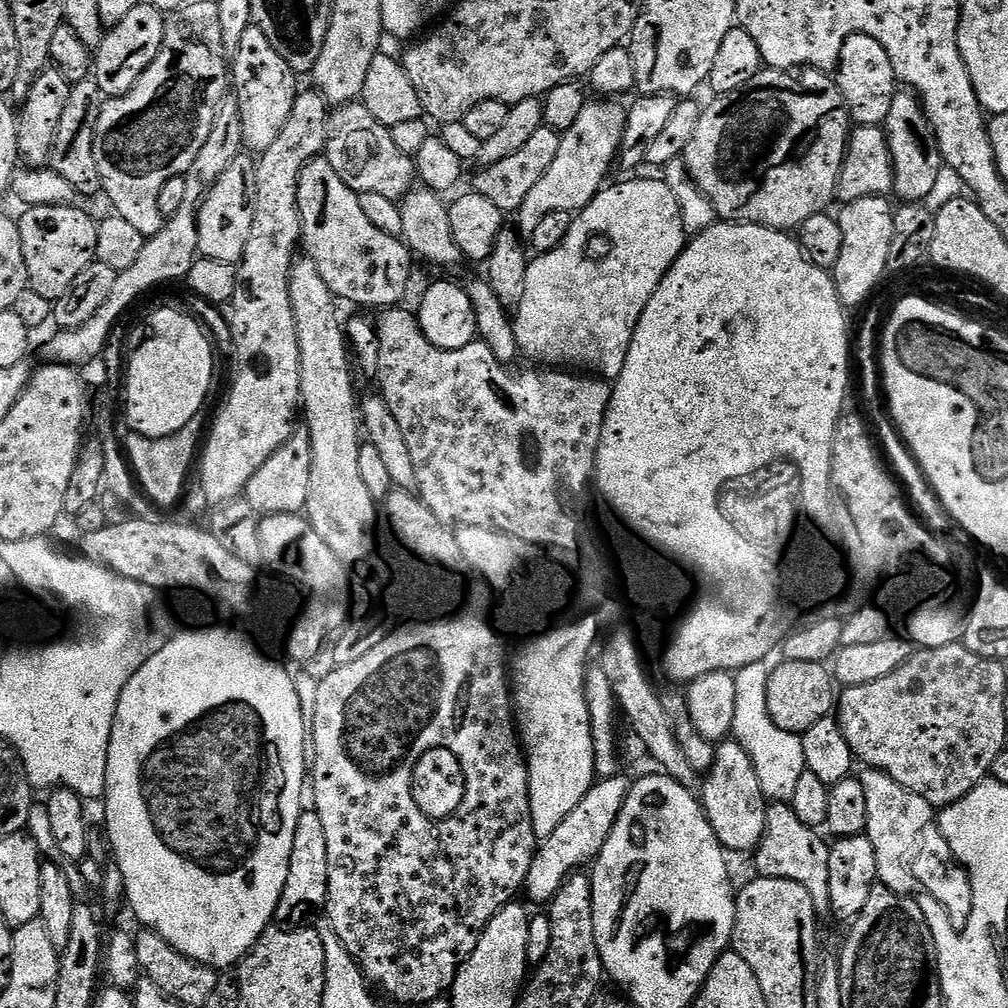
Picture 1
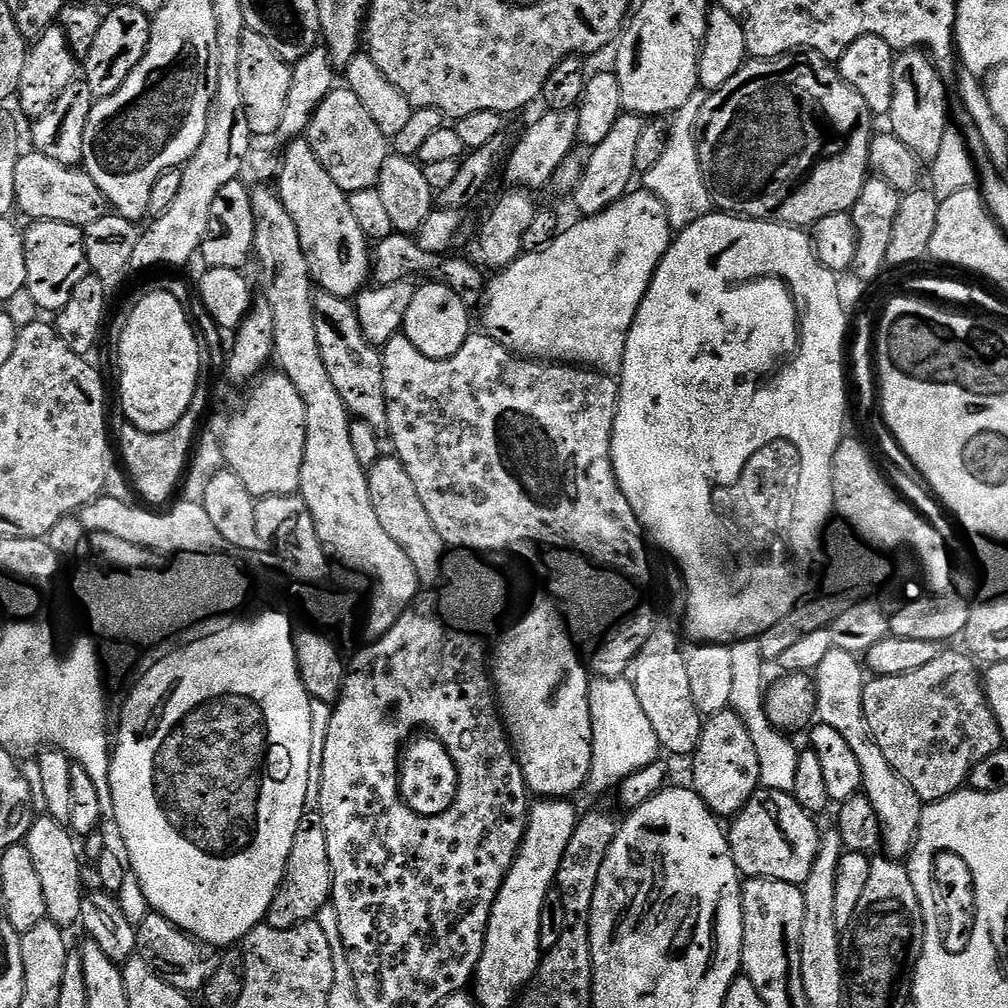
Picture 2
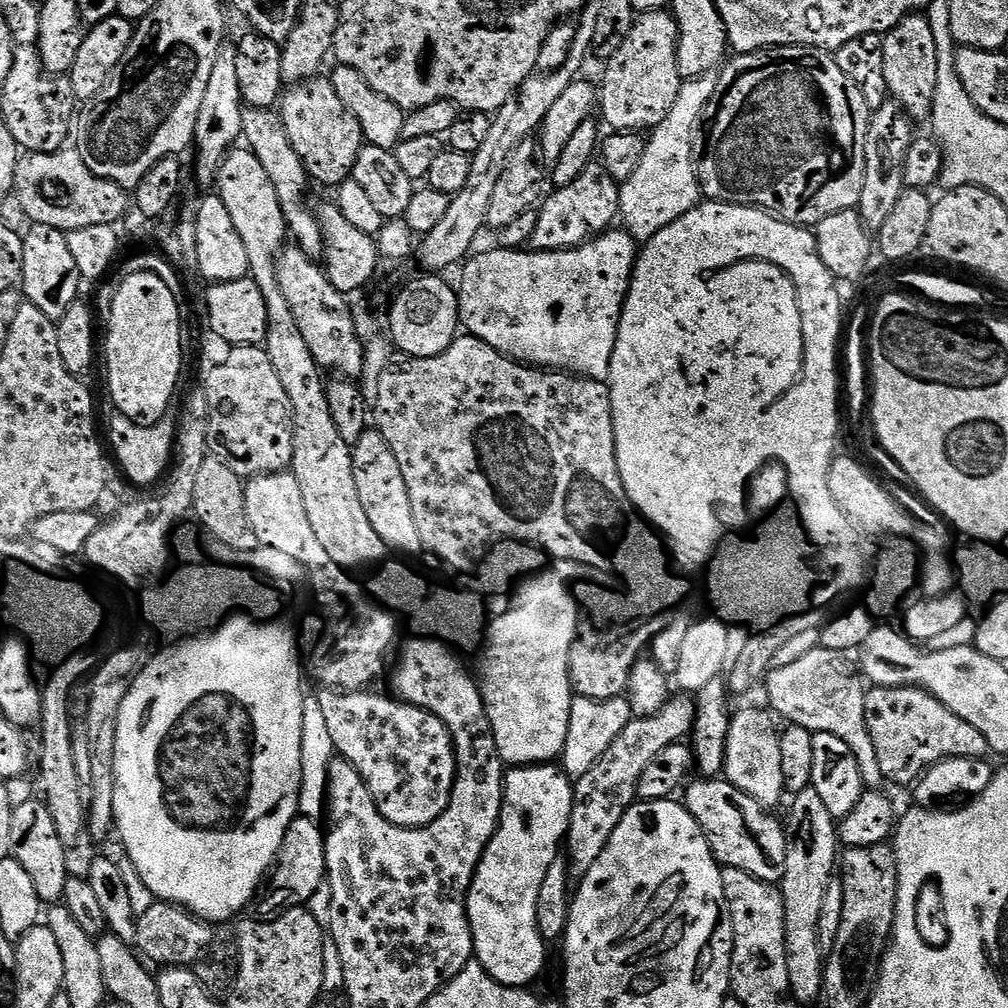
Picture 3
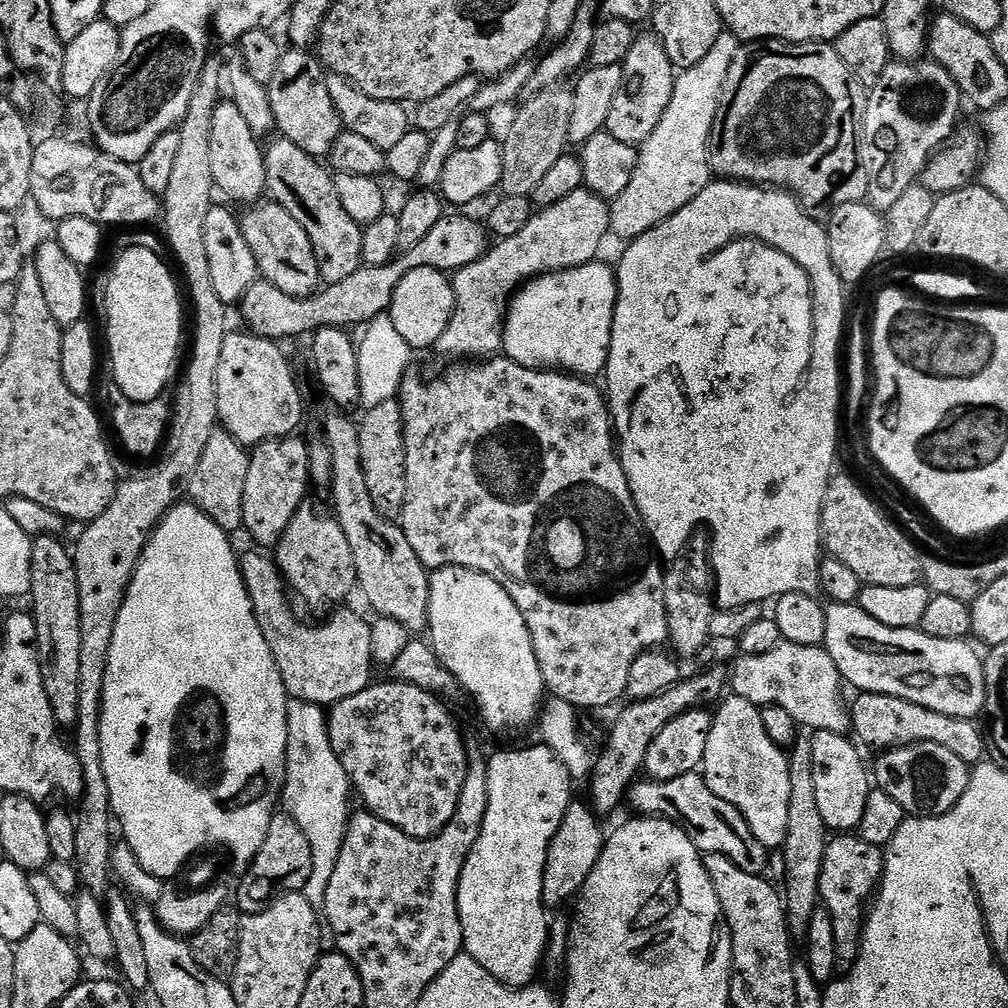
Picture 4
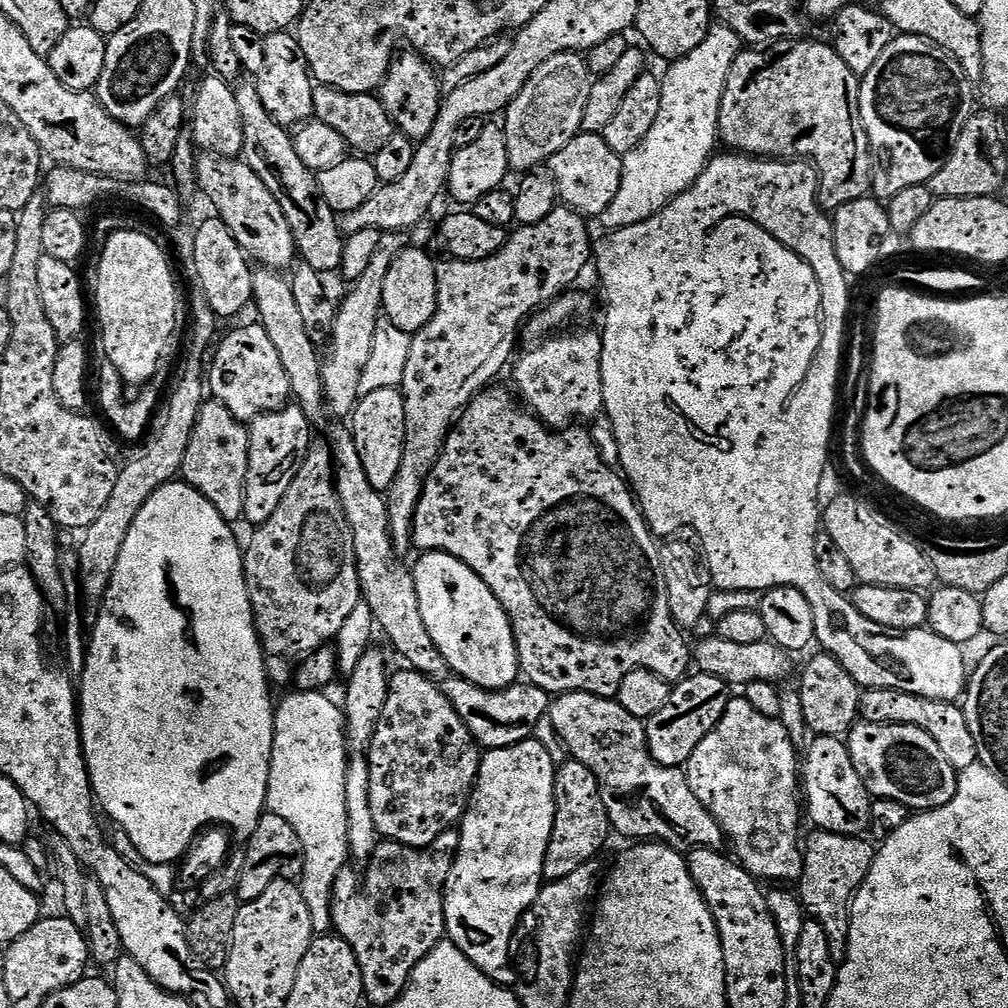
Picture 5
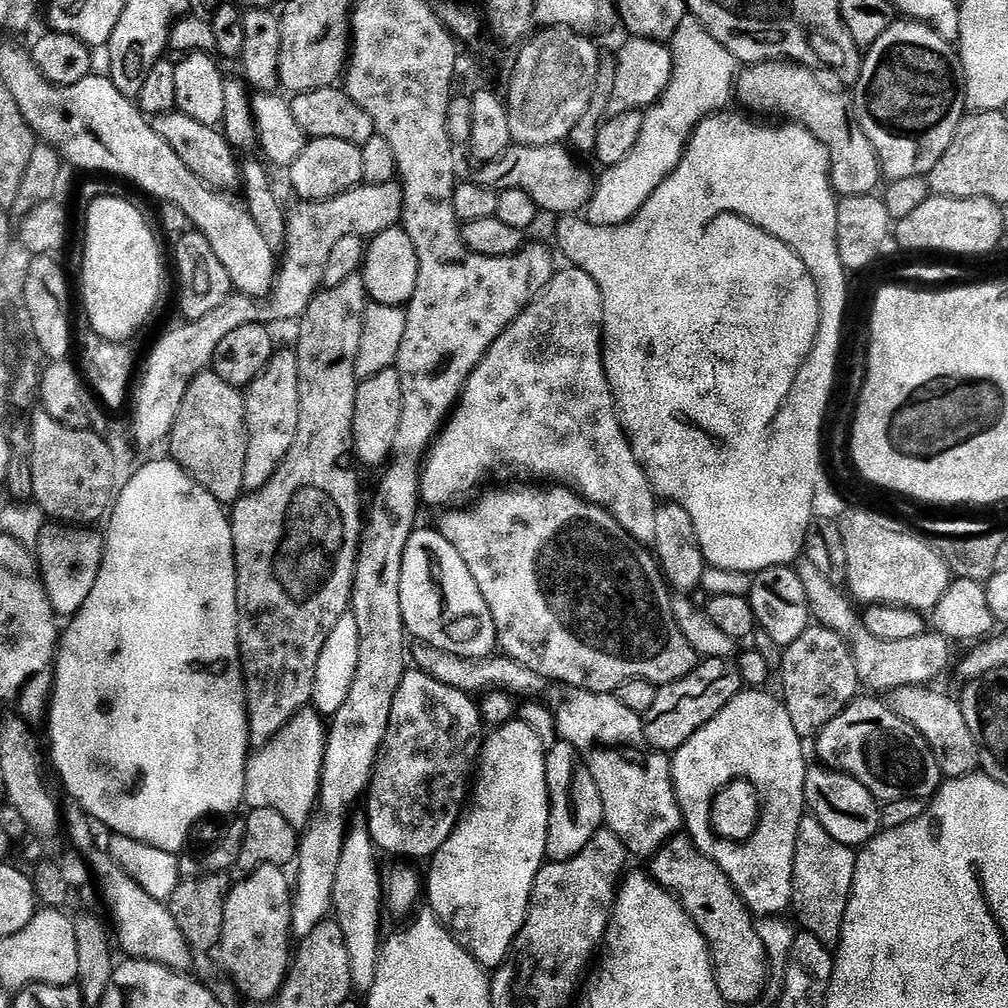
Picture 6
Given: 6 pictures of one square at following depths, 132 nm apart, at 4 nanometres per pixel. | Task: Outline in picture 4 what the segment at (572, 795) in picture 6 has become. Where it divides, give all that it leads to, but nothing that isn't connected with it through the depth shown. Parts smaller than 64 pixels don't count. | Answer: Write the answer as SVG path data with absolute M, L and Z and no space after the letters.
M573 802L568 805L562 818L562 826L558 826L558 834L554 834L546 854L542 898L549 909L556 908L567 900L568 903L575 901L586 878L590 878L590 870L594 870L606 839L606 832L600 829L600 824L596 820L599 820L597 813L593 812L587 803Z

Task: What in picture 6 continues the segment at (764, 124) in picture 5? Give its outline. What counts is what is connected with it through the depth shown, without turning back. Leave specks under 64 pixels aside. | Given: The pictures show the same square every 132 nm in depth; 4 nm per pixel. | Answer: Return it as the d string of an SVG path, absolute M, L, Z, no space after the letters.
M767 60L764 64L747 65L736 77L734 96L741 100L748 108L756 112L777 112L789 121L795 122L805 128L818 142L822 142L828 151L828 157L832 163L832 187L841 197L846 196L870 196L877 191L882 173L880 170L880 155L874 150L870 138L862 130L860 121L854 115L853 105L844 96L831 92L817 73L803 64L794 64L787 60Z

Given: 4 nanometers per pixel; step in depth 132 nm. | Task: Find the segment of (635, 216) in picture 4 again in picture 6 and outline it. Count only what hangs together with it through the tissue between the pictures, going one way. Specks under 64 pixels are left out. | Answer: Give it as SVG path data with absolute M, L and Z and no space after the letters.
M685 15L684 20L678 26L678 30L673 34L670 41L672 50L672 77L666 86L666 90L656 100L651 108L644 112L644 121L642 122L642 134L638 134L638 142L630 149L630 154L618 162L618 166L610 166L603 169L595 181L592 189L592 199L589 200L586 209L586 219L590 224L597 224L603 228L617 228L619 224L629 223L642 210L646 198L670 178L670 174L682 162L682 154L688 145L688 139L692 137L693 130L698 127L708 116L716 112L725 111L729 107L728 103L733 103L734 89L736 87L736 77L738 75L738 62L710 34L702 22L698 22L695 16Z

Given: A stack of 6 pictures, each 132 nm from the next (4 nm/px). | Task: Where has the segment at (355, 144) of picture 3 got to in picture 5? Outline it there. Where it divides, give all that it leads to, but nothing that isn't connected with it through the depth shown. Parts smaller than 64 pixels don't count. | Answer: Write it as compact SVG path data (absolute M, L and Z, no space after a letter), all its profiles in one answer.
M291 31L275 32L264 37L264 45L266 62L254 76L262 106L266 106L270 115L285 126L299 126L313 119L314 81L299 39Z

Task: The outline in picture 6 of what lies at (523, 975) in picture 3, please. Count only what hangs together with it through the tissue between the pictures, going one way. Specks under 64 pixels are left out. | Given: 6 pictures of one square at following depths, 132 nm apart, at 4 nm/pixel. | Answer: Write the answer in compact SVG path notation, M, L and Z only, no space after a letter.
M513 718L507 723L493 727L487 733L484 747L480 750L478 767L474 772L474 791L470 796L470 807L461 815L460 823L456 825L450 838L436 851L436 855L431 857L432 869L426 876L426 900L432 903L431 911L439 916L441 921L454 933L460 945L466 949L485 969L495 970L503 964L508 953L512 950L512 943L516 941L516 935L520 933L520 928L524 925L524 919L528 913L528 903L534 890L534 878L538 878L540 869L546 863L548 851L546 850L546 834L548 833L548 823L550 822L550 806L548 805L548 783L546 782L546 749L539 736L524 724L519 718Z

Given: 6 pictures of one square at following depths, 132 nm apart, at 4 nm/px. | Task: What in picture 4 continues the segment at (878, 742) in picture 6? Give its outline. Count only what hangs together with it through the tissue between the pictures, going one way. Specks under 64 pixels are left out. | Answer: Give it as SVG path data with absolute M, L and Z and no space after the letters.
M934 742L907 744L881 751L877 756L880 757L876 760L876 772L874 768L875 787L896 799L909 817L945 816L966 794L970 765L946 746Z

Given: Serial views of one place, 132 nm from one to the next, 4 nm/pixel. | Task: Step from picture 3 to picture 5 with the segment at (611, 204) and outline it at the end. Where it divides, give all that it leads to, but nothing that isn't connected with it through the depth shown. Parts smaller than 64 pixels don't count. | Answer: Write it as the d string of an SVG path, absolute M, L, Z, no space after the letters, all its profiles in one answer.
M557 206L537 224L517 227L502 250L490 258L478 262L444 258L444 261L441 259L437 263L438 302L434 318L430 318L430 322L426 322L426 326L412 336L410 358L406 358L402 385L406 402L406 446L402 454L402 466L398 466L398 478L386 494L392 541L397 553L404 554L407 548L413 547L412 527L424 483L434 462L440 457L449 432L453 431L468 403L489 387L495 381L492 379L504 367L509 367L517 351L516 335L522 332L529 317L539 312L545 304L552 303L557 296L565 295L575 285L572 283L579 278L580 271L587 264L589 267L594 256L594 239L588 233L588 224L589 221L580 213Z

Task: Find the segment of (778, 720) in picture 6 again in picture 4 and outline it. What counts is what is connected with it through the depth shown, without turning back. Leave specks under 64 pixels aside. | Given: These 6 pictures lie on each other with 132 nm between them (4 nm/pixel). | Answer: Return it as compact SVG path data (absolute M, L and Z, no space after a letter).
M732 694L715 709L710 738L706 738L702 765L704 781L714 794L718 794L718 798L724 798L740 811L754 838L758 838L758 842L769 850L783 849L786 838L790 803L788 761L785 749L775 744L770 734L766 734L757 705Z

